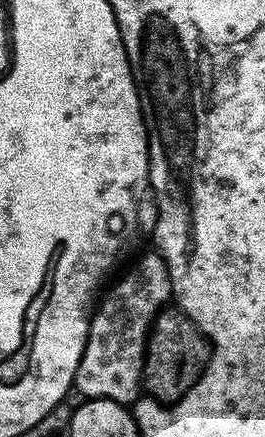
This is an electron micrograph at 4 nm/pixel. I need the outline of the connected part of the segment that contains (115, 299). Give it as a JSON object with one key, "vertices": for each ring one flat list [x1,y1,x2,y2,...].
{"vertices":[[158,253,142,255,115,284,112,282,106,288,107,296,105,291,88,323,86,345,73,384,82,398,112,399,124,405,134,404,140,398,147,337,159,312,172,298,171,278,163,256]]}

